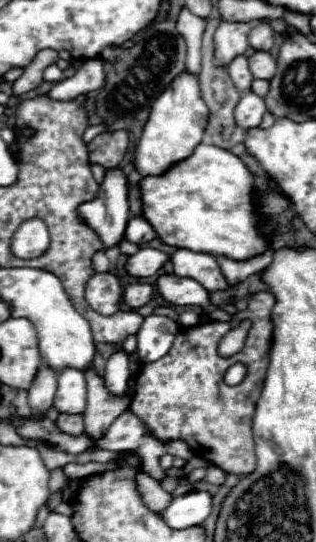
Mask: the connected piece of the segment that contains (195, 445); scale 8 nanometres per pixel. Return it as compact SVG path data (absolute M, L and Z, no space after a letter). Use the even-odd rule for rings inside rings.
M268 291L254 293L248 299L248 309L238 311L230 323L208 321L196 327L188 327L180 331L174 339L172 349L158 361L142 363L142 371L136 377L134 397L130 401L130 411L144 419L144 425L160 443L170 441L186 441L192 451L200 457L218 465L224 473L240 473L248 475L256 467L254 455L254 439L250 437L250 421L256 409L256 401L262 391L264 375L270 363L272 349L272 307L276 305L276 297ZM244 319L252 323L244 349L234 357L220 357L218 343L230 331L236 329ZM232 363L244 363L248 367L246 379L230 387L224 383L224 373Z

